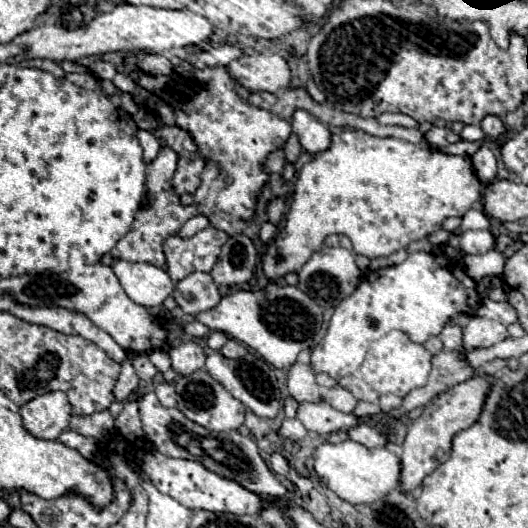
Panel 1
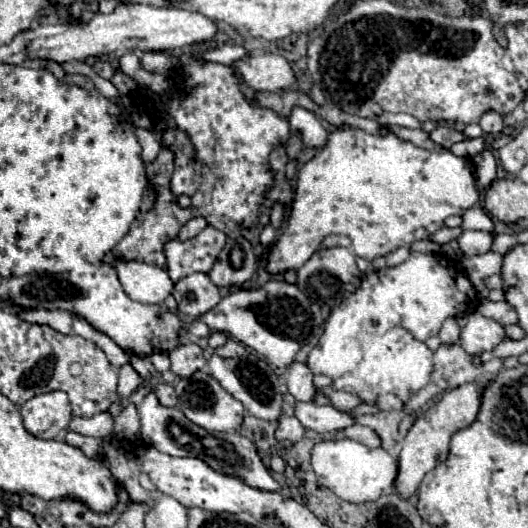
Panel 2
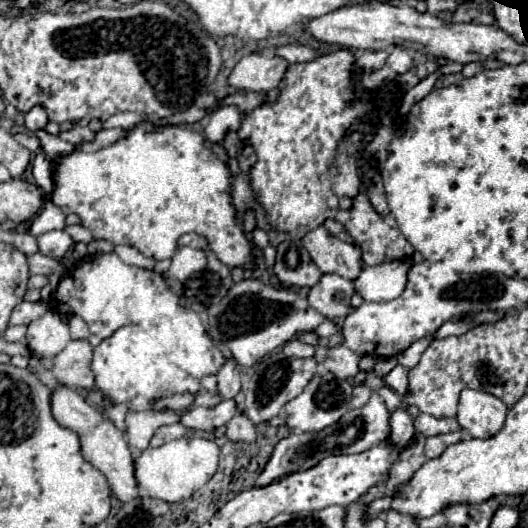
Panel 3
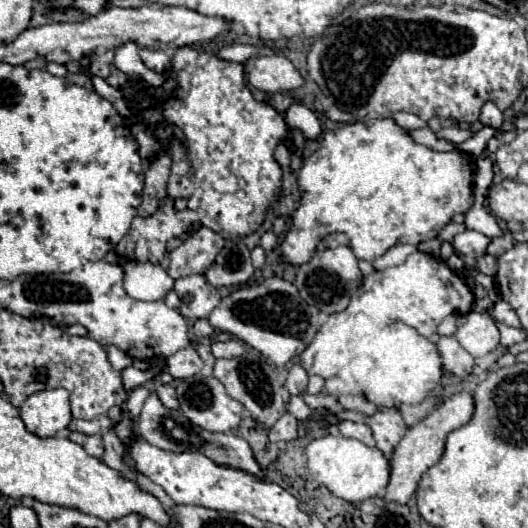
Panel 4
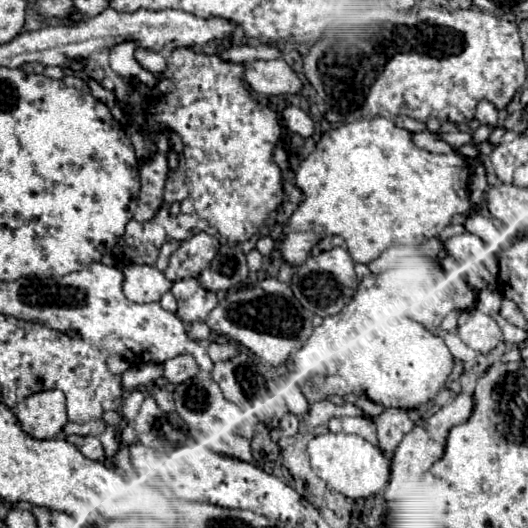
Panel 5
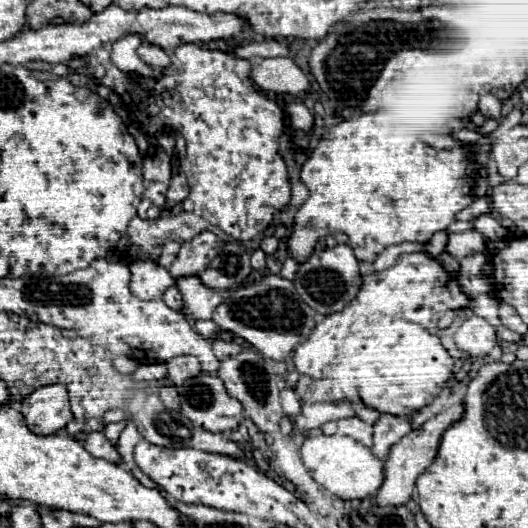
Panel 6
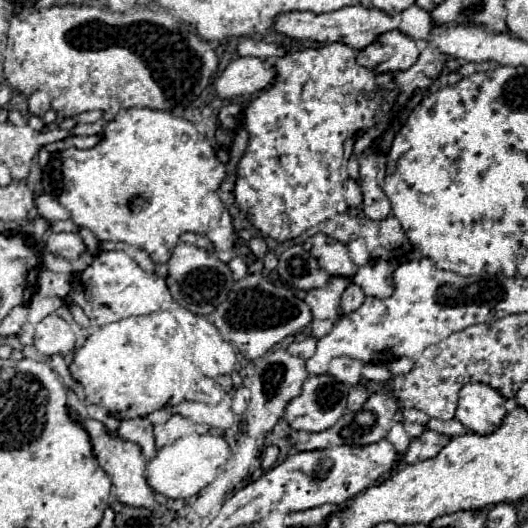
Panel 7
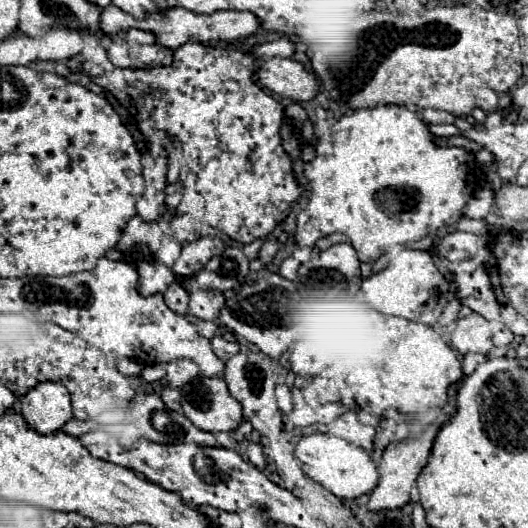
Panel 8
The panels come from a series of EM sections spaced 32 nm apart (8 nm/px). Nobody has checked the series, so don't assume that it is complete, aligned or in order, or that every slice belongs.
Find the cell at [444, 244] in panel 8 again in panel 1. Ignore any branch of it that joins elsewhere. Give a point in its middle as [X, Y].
[473, 243]

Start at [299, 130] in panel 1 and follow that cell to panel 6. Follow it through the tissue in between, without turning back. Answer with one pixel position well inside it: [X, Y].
[299, 117]

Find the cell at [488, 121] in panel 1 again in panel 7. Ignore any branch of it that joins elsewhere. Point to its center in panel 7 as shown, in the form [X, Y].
[38, 103]

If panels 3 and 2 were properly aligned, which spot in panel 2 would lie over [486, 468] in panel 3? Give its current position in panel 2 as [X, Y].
[41, 468]

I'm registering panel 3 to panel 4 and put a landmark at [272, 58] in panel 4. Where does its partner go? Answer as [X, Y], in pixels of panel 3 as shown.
[255, 58]

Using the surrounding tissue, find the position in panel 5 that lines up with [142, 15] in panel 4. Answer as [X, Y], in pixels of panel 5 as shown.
[138, 18]

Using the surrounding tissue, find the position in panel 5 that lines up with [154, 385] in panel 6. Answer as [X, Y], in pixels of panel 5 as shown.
[150, 388]

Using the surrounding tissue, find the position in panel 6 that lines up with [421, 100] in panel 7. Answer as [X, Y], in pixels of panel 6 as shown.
[106, 100]

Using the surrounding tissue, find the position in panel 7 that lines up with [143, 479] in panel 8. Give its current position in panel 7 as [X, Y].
[384, 479]

